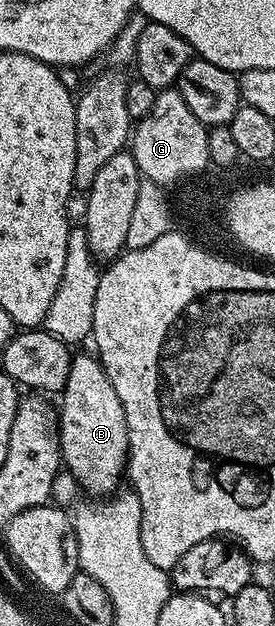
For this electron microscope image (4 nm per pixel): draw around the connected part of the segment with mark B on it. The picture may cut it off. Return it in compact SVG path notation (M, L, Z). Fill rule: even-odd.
M76 354L71 361L69 381L65 381L61 392L63 408L57 411L59 421L59 450L64 468L71 470L71 475L88 491L91 497L107 497L116 490L115 486L125 475L127 466L127 426L125 425L125 409L121 405L121 397L117 397L117 389L113 389L113 381L105 373L103 364L94 354Z

